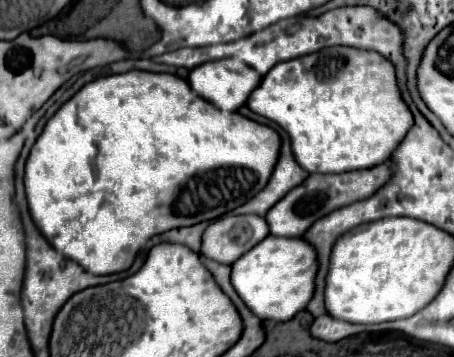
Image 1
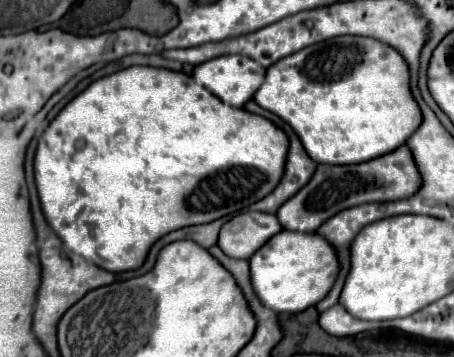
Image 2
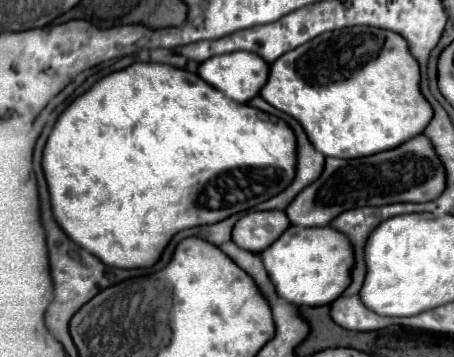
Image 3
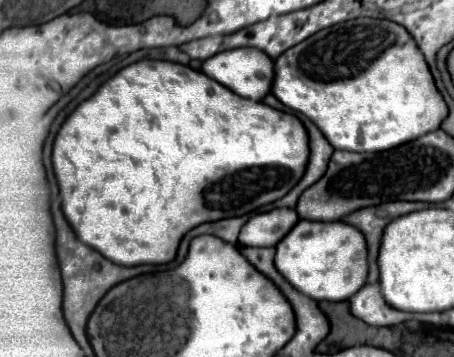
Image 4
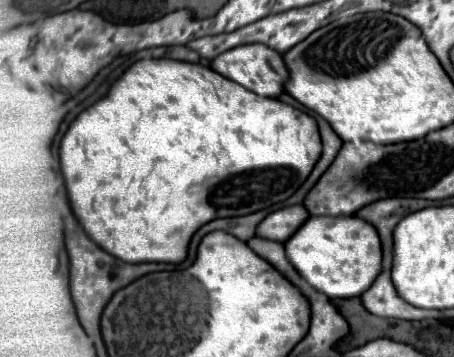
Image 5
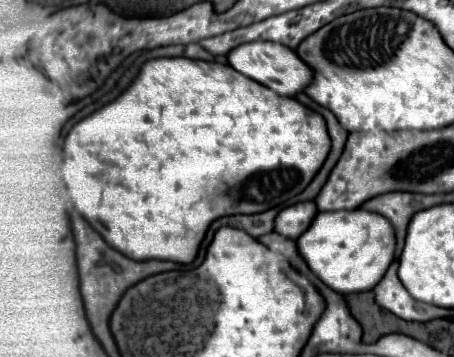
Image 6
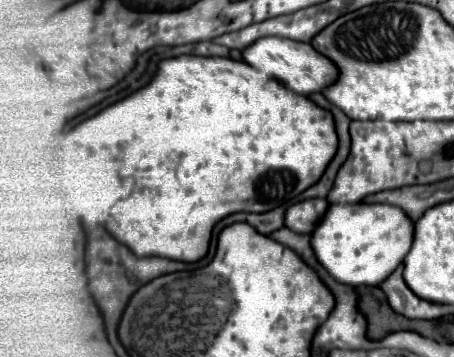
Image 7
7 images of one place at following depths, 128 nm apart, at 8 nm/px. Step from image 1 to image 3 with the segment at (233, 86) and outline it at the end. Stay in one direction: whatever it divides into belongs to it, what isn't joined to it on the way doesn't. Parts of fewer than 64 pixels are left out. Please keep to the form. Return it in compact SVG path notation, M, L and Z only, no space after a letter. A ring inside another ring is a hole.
M252 52L212 56L212 60L198 66L202 80L242 104L260 94L260 88L268 80L268 70L270 64L264 64L260 56L252 56Z

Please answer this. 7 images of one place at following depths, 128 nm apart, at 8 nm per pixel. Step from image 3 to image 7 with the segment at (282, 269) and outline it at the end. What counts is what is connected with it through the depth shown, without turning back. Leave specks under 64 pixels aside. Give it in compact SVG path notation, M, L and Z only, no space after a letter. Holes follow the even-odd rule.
M332 204L312 234L312 248L320 264L342 284L378 286L392 274L414 240L414 222L392 204Z

